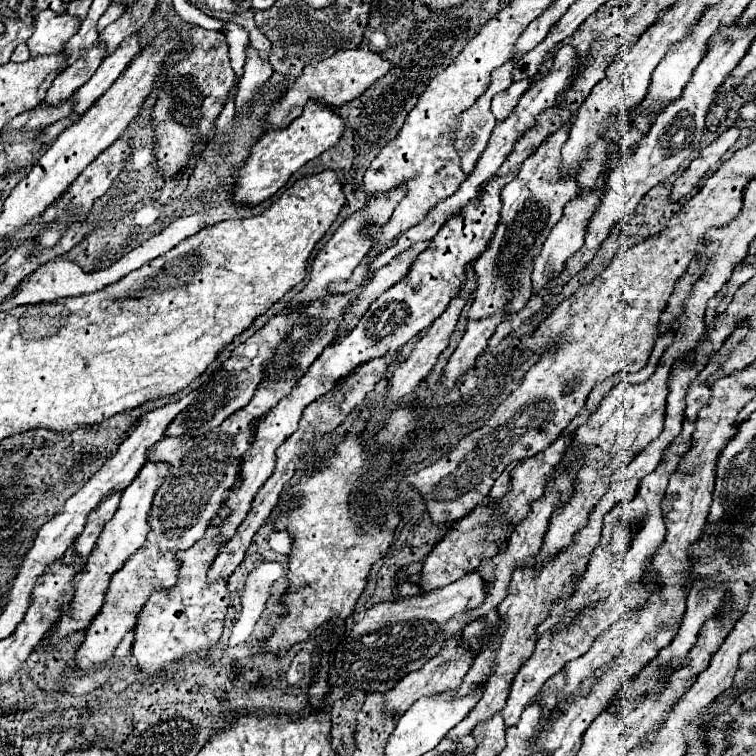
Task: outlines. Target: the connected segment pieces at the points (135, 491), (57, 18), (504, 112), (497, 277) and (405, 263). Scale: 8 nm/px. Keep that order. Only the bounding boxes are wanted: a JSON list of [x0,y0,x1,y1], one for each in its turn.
[[53,461,169,643],[27,11,81,57],[491,79,529,121],[469,125,579,319],[335,241,431,339]]

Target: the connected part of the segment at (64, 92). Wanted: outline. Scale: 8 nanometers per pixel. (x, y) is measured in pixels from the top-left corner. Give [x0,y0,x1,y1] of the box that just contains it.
[45,45,105,105]

